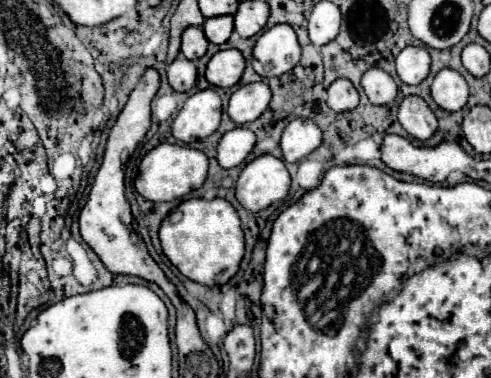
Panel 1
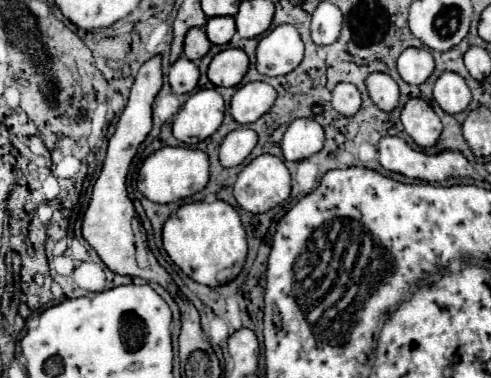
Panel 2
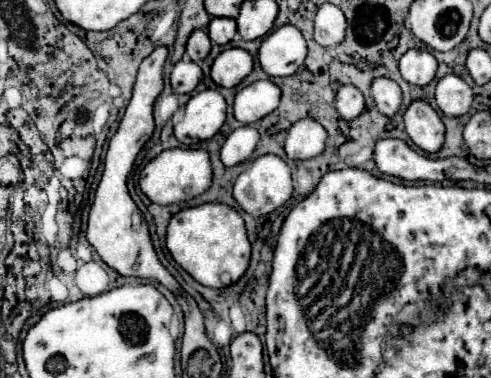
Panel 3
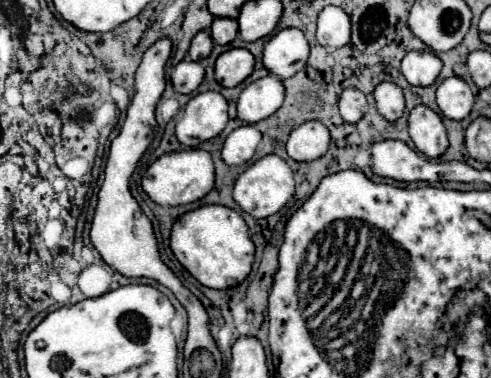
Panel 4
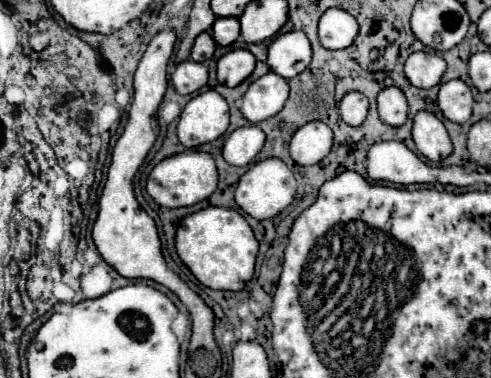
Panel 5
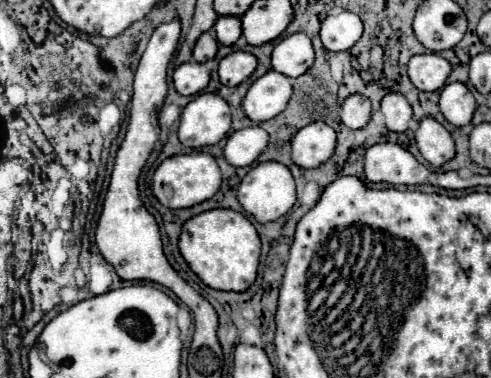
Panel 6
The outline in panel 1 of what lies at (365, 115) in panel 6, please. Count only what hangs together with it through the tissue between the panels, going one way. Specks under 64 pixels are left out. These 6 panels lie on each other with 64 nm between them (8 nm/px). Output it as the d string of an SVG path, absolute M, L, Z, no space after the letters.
M334 80L328 86L326 104L336 112L346 112L358 106L358 92L350 80Z

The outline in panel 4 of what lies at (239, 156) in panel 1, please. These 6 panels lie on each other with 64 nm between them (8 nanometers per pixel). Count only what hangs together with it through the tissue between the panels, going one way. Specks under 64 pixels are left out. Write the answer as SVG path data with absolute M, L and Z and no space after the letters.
M250 124L238 126L224 140L222 160L226 164L230 164L230 166L240 166L240 164L248 162L254 156L260 138L262 136L260 136L260 132L254 126L250 126Z

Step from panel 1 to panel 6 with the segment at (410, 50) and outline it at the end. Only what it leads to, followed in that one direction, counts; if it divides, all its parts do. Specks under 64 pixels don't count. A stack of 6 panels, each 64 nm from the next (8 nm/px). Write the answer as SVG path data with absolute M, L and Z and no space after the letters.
M436 52L416 54L408 62L408 76L410 76L412 84L424 92L432 92L432 90L442 88L446 84L450 70L452 70L450 62L444 60Z

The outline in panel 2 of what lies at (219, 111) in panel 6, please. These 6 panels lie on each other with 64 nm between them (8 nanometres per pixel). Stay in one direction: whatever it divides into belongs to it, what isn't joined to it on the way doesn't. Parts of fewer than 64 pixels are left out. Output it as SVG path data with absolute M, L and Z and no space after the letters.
M198 90L182 106L180 114L172 124L174 136L192 144L194 140L204 140L212 136L224 118L224 100L216 90Z

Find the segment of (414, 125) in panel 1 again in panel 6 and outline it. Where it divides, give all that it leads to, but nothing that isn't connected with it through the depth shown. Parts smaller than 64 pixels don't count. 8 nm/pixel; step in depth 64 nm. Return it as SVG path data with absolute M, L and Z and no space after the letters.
M430 116L422 118L414 136L416 136L420 154L432 166L442 166L444 162L454 158L454 140L452 140L450 132L434 118L430 118Z

